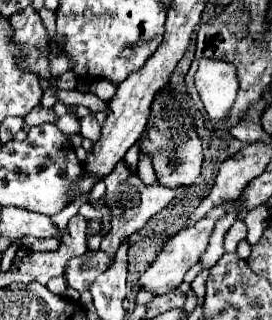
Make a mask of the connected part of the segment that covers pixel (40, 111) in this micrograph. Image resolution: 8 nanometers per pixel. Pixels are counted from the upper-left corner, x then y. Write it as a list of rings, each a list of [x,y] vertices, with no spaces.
[[[34,107],[34,111],[30,111],[30,115],[24,117],[24,123],[28,127],[36,127],[36,125],[42,125],[42,123],[56,123],[58,115],[54,113],[54,109],[44,109],[44,107]]]

